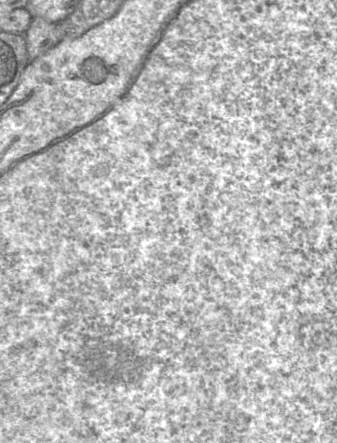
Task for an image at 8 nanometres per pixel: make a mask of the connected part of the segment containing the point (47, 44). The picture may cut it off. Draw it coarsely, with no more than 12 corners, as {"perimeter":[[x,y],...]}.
{"perimeter":[[35,17],[24,37],[29,63],[62,41],[62,25]]}

